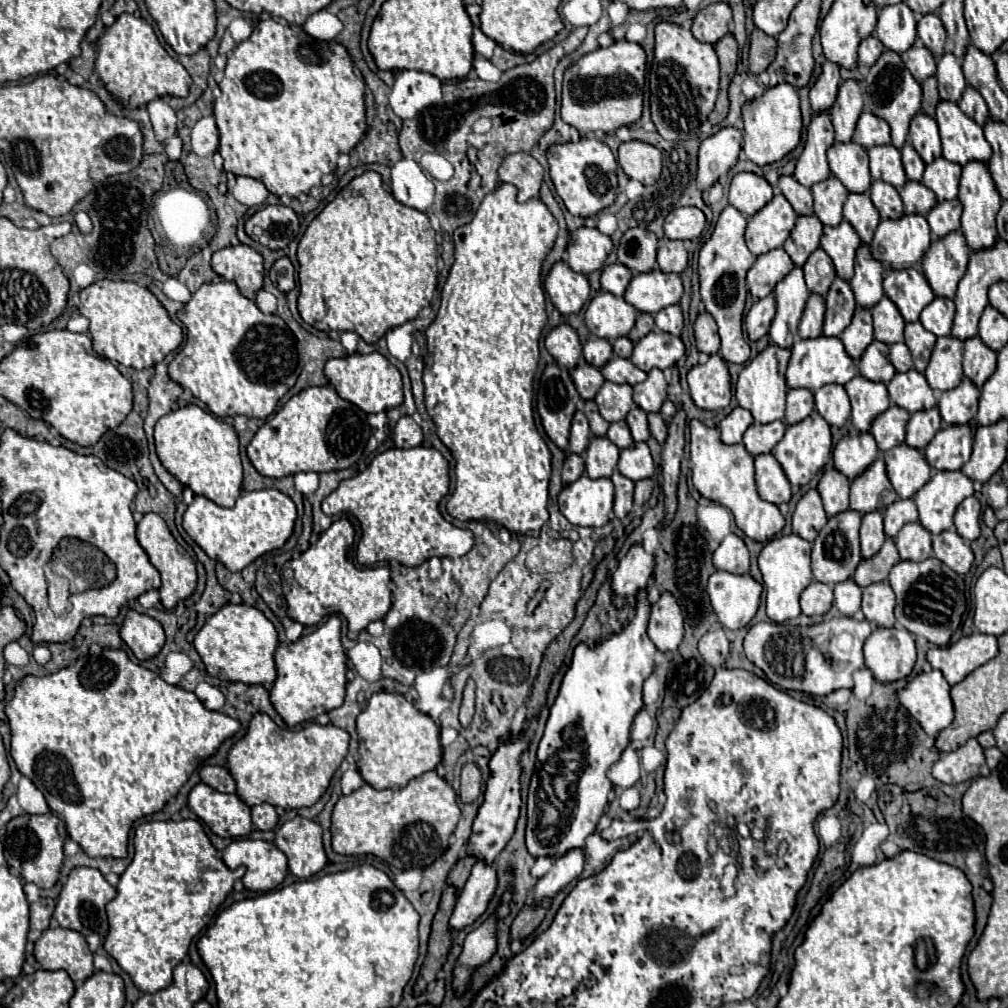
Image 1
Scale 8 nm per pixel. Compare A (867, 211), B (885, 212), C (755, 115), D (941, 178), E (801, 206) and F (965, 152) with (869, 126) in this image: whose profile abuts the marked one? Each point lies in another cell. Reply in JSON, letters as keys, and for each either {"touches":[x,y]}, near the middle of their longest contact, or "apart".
{"A":"apart","B":"apart","C":"apart","D":"apart","E":"apart","F":"apart"}

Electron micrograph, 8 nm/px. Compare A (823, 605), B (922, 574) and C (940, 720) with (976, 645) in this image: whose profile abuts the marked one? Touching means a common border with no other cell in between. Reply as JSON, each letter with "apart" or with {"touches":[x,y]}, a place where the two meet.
{"A":"apart","B":{"touches":[942,646]},"C":{"touches":[943,675]}}

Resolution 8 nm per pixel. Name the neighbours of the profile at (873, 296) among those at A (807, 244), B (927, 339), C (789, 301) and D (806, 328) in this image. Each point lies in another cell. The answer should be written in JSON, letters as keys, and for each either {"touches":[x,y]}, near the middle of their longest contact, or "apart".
{"A":"apart","B":"apart","C":"apart","D":"apart"}

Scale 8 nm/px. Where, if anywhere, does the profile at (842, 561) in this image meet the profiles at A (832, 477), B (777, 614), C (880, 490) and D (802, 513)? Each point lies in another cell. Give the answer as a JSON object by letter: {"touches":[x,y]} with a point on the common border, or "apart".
{"A":{"touches":[838,514]},"B":{"touches":[810,562]},"C":{"touches":[855,511]},"D":{"touches":[819,531]}}

